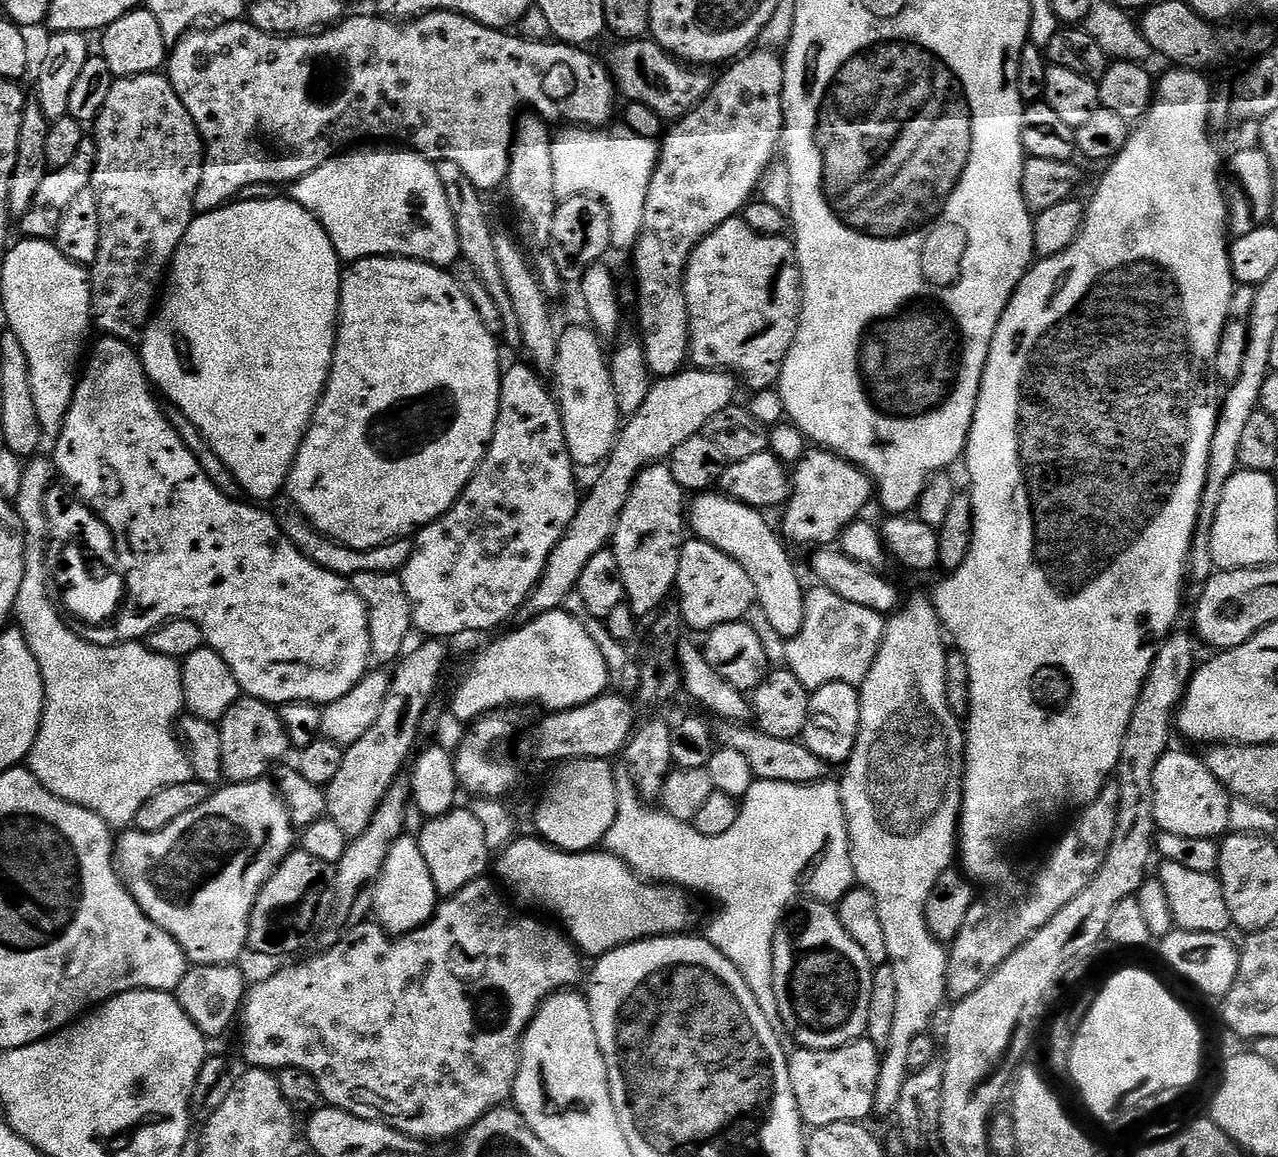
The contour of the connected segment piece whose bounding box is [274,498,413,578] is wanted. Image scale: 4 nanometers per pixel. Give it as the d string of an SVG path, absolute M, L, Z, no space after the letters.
M280 498L275 501L274 515L276 525L284 532L285 538L294 545L307 558L312 560L320 568L325 568L328 572L333 572L345 578L357 576L360 572L390 572L399 574L403 572L406 562L410 562L412 557L413 541L408 538L392 540L388 544L383 544L377 548L367 548L358 550L357 548L346 548L343 544L338 544L334 540L323 536L321 532L313 528L312 523L304 517L302 510L293 500Z

